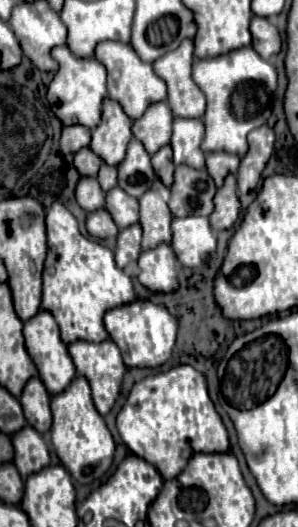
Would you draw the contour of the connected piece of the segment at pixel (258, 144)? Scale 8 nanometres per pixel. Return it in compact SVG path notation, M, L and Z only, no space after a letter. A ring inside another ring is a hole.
M262 125L260 129L248 133L248 153L242 157L236 175L240 193L248 193L258 185L262 169L266 167L266 161L272 155L272 149L274 149L274 131L268 125Z

